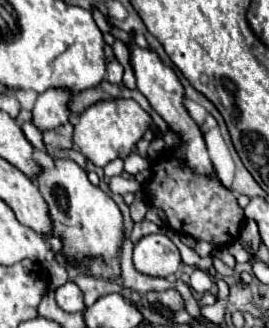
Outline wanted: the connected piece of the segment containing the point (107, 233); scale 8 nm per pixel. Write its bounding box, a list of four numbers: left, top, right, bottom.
[37,160,123,280]

